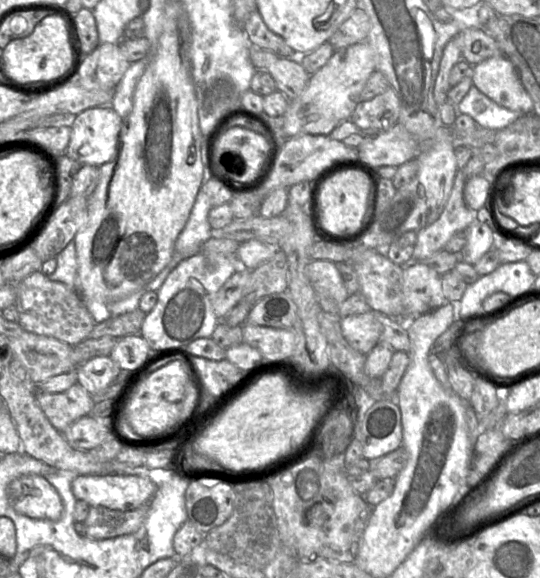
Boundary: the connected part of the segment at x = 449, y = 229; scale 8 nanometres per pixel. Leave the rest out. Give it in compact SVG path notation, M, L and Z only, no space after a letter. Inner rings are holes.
M458 169L448 201L439 218L417 232L411 262L424 261L444 249L448 241L459 231L467 229L475 221L475 212L464 199L465 176Z

